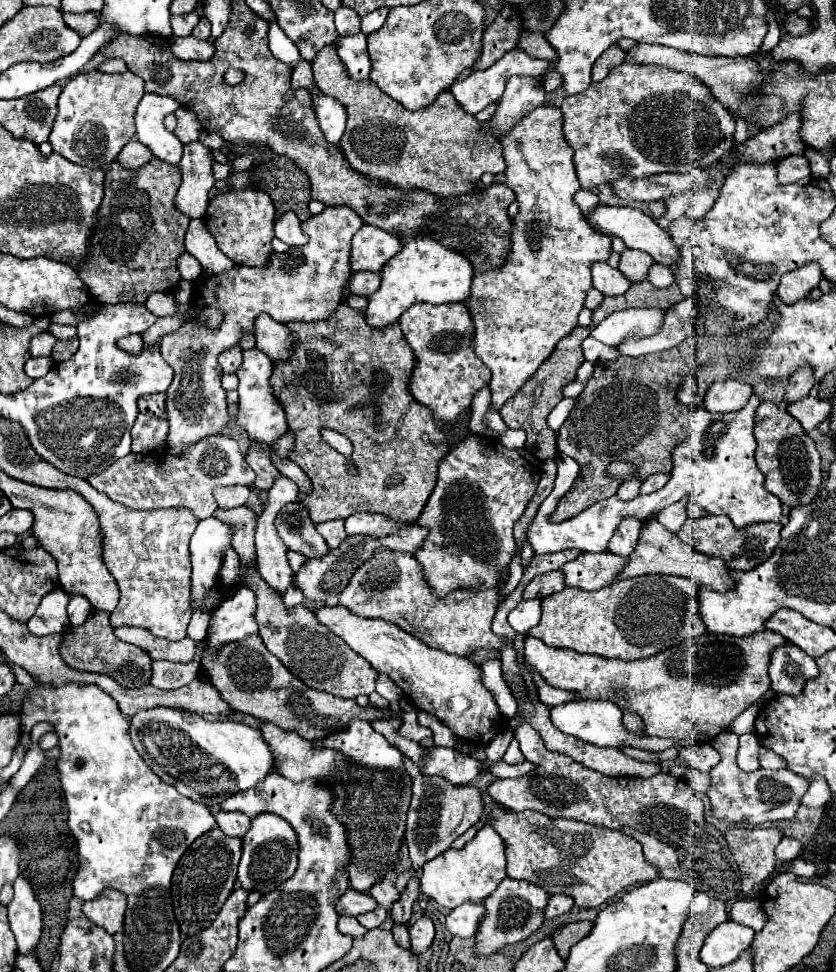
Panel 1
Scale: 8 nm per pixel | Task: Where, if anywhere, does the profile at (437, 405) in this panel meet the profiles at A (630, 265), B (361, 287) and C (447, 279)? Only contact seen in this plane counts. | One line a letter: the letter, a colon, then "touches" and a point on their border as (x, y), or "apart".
A: apart
B: apart
C: touches (429, 303)

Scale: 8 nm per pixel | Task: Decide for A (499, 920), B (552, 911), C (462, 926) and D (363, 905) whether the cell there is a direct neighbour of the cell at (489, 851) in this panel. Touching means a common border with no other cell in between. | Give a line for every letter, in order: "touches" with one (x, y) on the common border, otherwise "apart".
A: touches (495, 889)
B: apart
C: touches (466, 901)
D: apart

